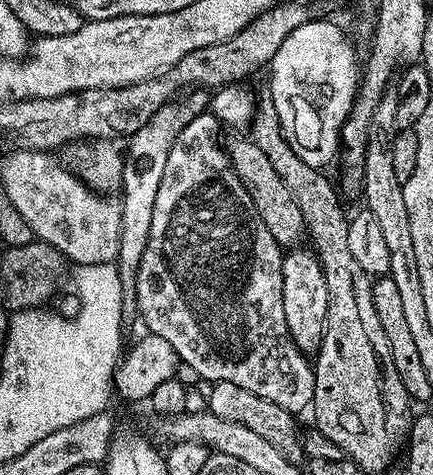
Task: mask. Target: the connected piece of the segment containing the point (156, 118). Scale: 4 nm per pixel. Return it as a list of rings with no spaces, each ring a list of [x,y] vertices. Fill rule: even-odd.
[[[203,88],[192,89],[182,100],[172,100],[157,108],[157,112],[153,112],[151,122],[145,124],[145,128],[137,131],[126,143],[123,165],[127,195],[121,198],[120,250],[117,265],[121,280],[130,287],[135,287],[137,284],[136,269],[141,268],[141,256],[145,256],[145,244],[149,244],[151,204],[157,200],[159,178],[165,176],[167,154],[177,140],[177,136],[185,128],[185,124],[189,124],[189,120],[204,113],[208,106],[208,91]],[[183,100],[184,102],[179,102]]]

